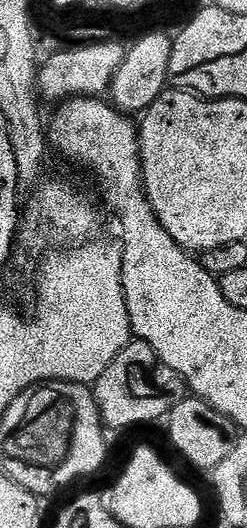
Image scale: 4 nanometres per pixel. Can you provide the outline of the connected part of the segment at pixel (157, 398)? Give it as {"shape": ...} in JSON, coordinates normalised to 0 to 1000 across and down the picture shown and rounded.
{"shape":[[[538,642],[462,680],[462,688],[445,688],[429,703],[413,703],[413,710],[381,723],[381,742],[405,773],[405,792],[441,814],[534,813],[547,805],[583,805],[595,797],[684,788],[704,752],[680,746],[680,737],[713,744],[737,737],[737,729],[713,718],[696,718],[684,729],[664,722],[615,729],[615,697],[636,697],[636,691],[632,669],[607,657],[607,650]]]}

